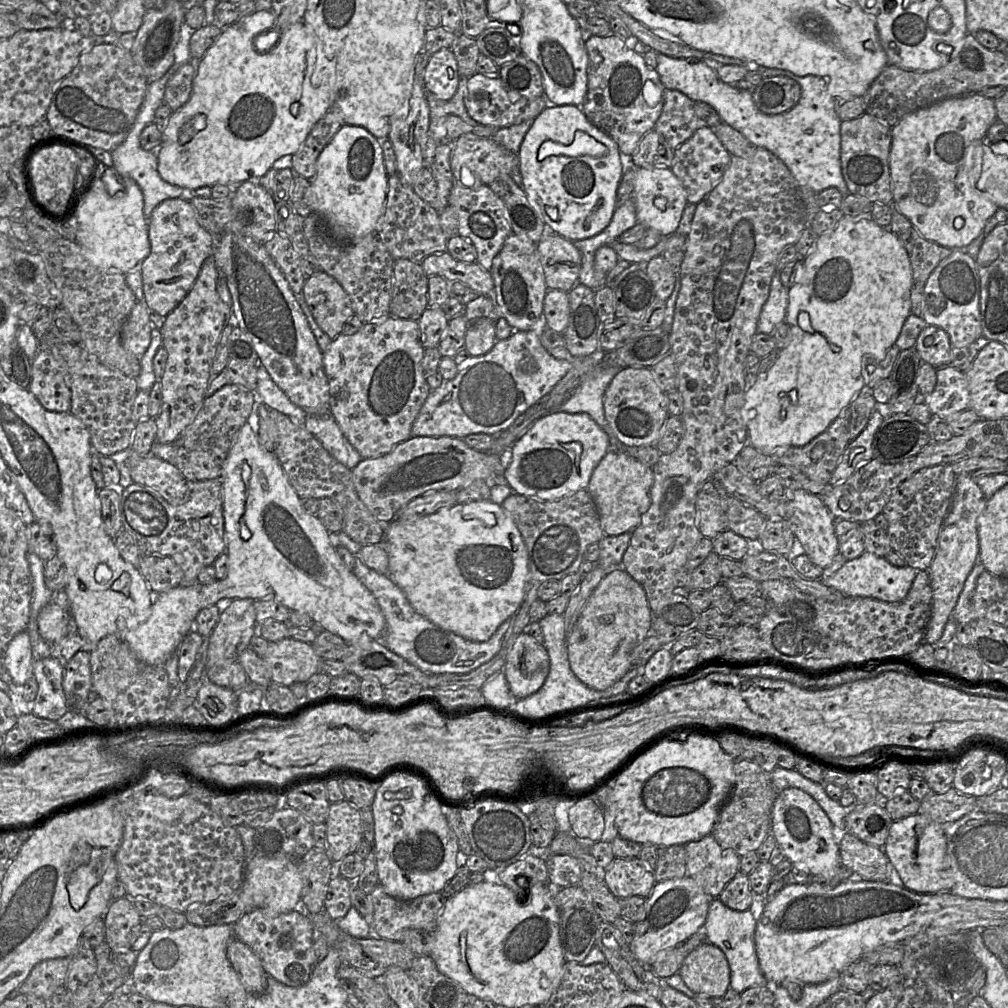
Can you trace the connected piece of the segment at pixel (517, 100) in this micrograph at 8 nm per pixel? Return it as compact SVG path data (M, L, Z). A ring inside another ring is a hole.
M476 73L468 79L465 108L477 125L494 128L517 125L526 120L534 120L548 105L545 96L529 99L508 92L500 77L492 78Z

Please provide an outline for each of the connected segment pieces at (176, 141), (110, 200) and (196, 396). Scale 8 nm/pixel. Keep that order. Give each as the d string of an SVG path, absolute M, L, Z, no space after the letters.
M271 10L255 11L243 17L238 22L224 27L217 41L197 60L192 92L189 100L178 110L173 111L167 123L162 128L162 142L158 148L158 173L166 182L181 188L197 189L203 186L212 187L215 184L237 186L244 181L257 181L273 163L285 155L295 154L310 133L313 126L331 109L334 97L335 67L324 51L324 46L313 30L304 21L290 25L283 32L275 46L269 51L259 52L254 47L255 38L272 30L275 26L275 16Z
M104 163L99 165L94 180L81 195L69 224L73 222L75 241L90 263L126 275L135 269L139 270L139 265L150 253L148 221L143 213L143 193L134 180L119 177L122 190L112 196L108 194L102 176L106 169L112 167L107 167Z
M211 255L204 261L186 297L165 317L165 322L160 329L162 347L167 352L167 361L160 379L161 411L155 418L157 427L155 441L158 443L175 443L185 428L194 421L205 399L212 360L226 324L224 304L216 290L217 281L218 269Z

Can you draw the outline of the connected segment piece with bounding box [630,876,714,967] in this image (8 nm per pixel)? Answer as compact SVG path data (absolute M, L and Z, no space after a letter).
M689 876L656 882L646 898L644 918L636 923L635 936L630 944L635 957L650 967L660 951L682 944L692 935L702 932L713 899Z

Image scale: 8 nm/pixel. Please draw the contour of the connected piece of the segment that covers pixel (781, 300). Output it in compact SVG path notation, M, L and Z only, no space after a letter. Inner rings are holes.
M776 271L771 280L768 299L763 305L758 319L757 333L771 335L778 324L785 322L788 289L781 283L780 272Z

